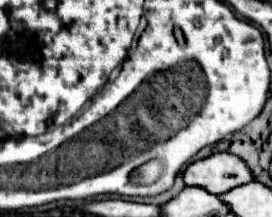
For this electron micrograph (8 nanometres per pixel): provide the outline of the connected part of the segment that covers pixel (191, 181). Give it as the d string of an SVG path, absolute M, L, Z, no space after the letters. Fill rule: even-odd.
M213 153L207 159L191 163L183 171L183 181L187 187L201 187L209 193L221 195L253 181L253 175L239 157L231 153Z

